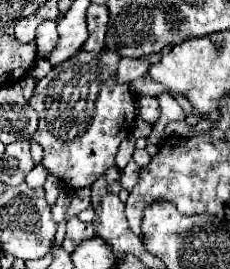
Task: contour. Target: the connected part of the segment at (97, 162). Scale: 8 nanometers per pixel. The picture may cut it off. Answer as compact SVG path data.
M78 51L68 61L54 65L52 71L36 83L34 95L28 101L30 107L38 113L38 129L32 135L32 139L38 141L44 149L42 165L70 189L90 187L106 169L116 167L114 157L116 157L118 145L126 135L130 135L130 129L136 117L136 101L128 85L118 85L114 81L118 59L120 57L110 51L104 51L98 55Z

